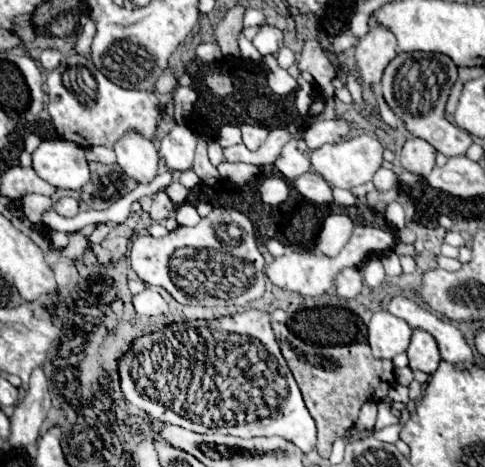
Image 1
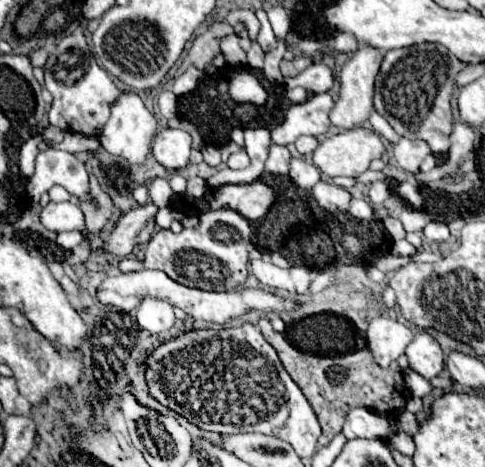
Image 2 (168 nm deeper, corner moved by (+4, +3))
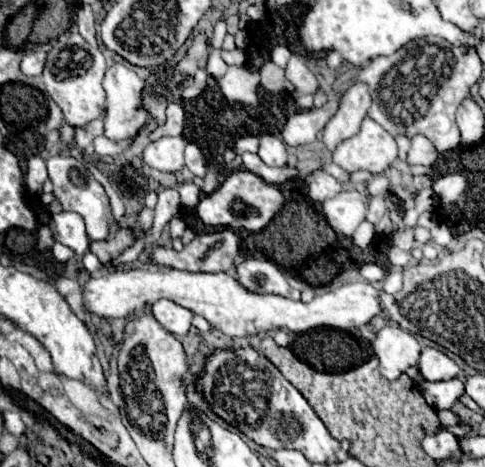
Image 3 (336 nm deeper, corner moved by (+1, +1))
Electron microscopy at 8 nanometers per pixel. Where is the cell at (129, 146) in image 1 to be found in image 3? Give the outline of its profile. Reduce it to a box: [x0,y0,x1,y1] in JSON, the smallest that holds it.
[103,62,149,140]

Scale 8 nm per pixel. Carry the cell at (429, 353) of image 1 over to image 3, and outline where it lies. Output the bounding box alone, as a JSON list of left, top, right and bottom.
[419,348,459,382]

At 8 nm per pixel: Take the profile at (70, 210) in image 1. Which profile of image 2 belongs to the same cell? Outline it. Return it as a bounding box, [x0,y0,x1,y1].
[42,202,84,232]

